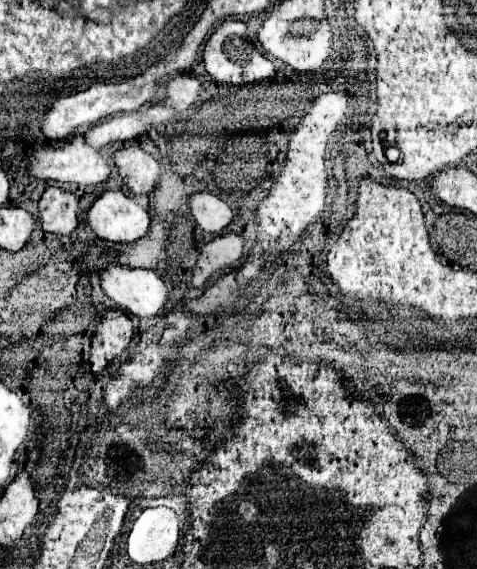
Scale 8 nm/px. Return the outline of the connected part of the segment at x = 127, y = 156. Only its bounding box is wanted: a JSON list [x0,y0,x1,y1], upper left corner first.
[114,145,160,195]

